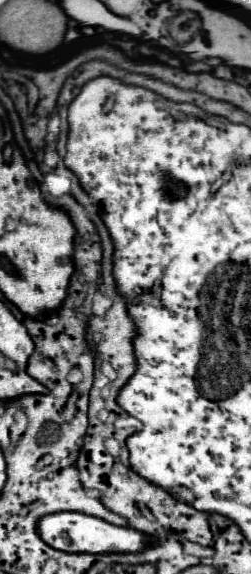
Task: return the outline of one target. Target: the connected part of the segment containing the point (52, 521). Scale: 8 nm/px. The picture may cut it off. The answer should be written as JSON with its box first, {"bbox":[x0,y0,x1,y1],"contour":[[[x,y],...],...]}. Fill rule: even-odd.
{"bbox":[39,513,149,553],"contour":[[[51,513],[45,515],[39,521],[39,535],[41,539],[51,545],[53,549],[59,551],[67,551],[67,553],[109,553],[109,551],[117,551],[117,553],[137,553],[143,551],[149,543],[149,539],[129,527],[117,527],[111,525],[103,519],[85,515],[85,513]]]}

